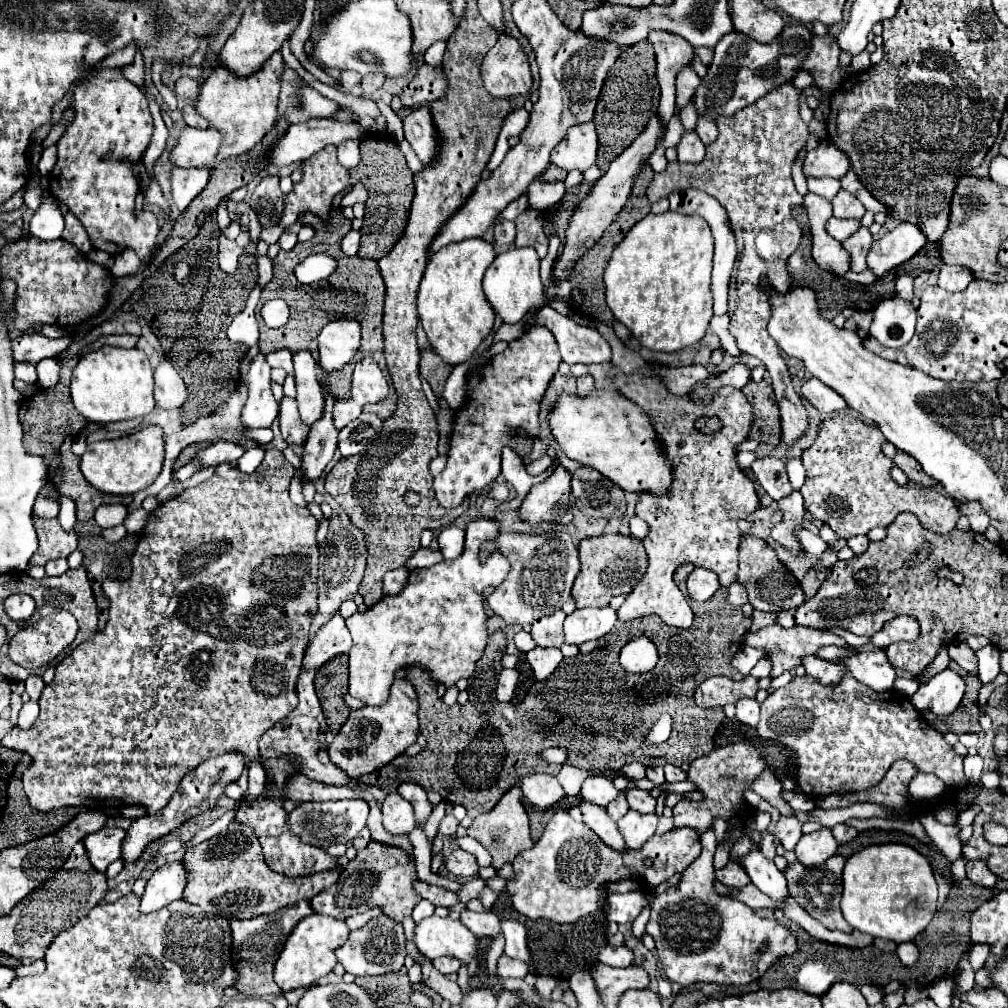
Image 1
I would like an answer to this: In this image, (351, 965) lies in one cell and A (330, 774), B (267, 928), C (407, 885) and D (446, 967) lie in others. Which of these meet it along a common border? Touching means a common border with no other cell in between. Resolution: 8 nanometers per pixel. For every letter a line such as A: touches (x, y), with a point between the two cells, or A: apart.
A: apart
B: apart
C: touches (391, 919)
D: apart

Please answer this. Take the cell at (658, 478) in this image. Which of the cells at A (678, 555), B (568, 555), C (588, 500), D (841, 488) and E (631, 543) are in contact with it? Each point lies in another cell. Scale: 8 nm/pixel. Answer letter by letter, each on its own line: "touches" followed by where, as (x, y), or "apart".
A: touches (657, 440)
B: apart
C: touches (605, 476)
D: apart
E: apart

